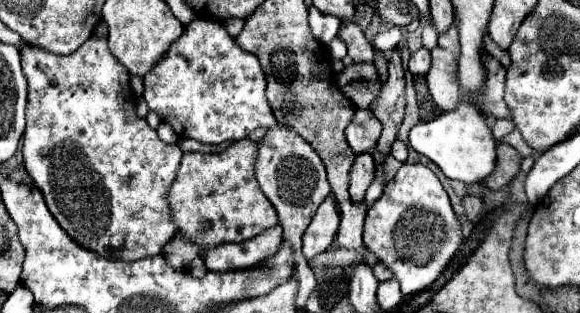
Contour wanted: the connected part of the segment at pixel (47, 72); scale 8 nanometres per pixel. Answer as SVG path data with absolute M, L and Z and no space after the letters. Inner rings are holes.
M91 37L87 39L75 53L71 55L55 55L49 51L43 51L39 47L21 47L21 65L23 73L29 85L29 99L27 99L27 129L25 129L25 141L23 141L23 157L25 157L25 171L37 185L41 193L45 193L45 203L51 211L51 215L57 219L57 223L67 231L67 235L81 247L101 255L101 257L113 257L121 261L139 261L145 257L159 255L163 245L175 235L175 223L171 221L171 211L167 205L167 191L175 179L177 167L183 157L183 149L177 143L163 143L157 137L157 131L147 125L145 119L139 119L135 113L135 97L129 85L129 73L123 71L123 65L111 55L107 47L107 37Z

